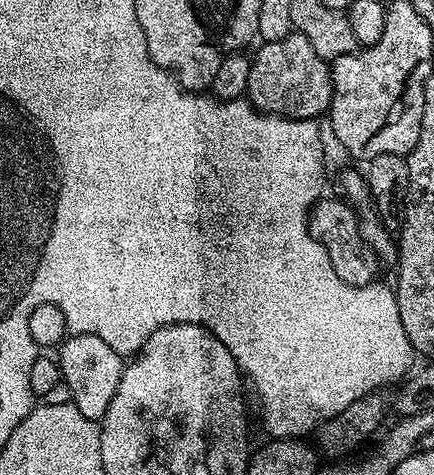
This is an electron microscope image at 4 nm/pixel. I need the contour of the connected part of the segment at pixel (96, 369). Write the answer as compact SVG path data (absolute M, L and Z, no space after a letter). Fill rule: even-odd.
M72 333L60 344L57 361L62 381L69 386L72 403L85 417L96 422L100 421L117 392L117 386L120 385L125 367L124 357L119 356L97 335Z

